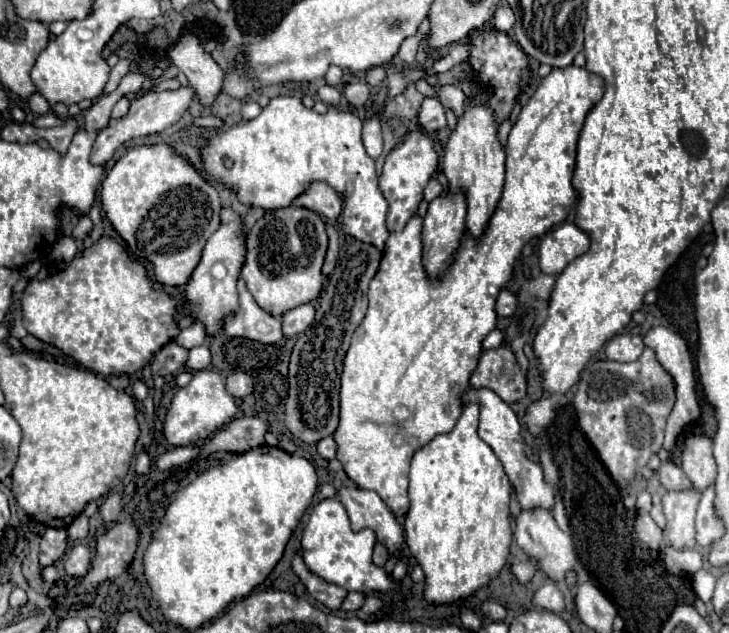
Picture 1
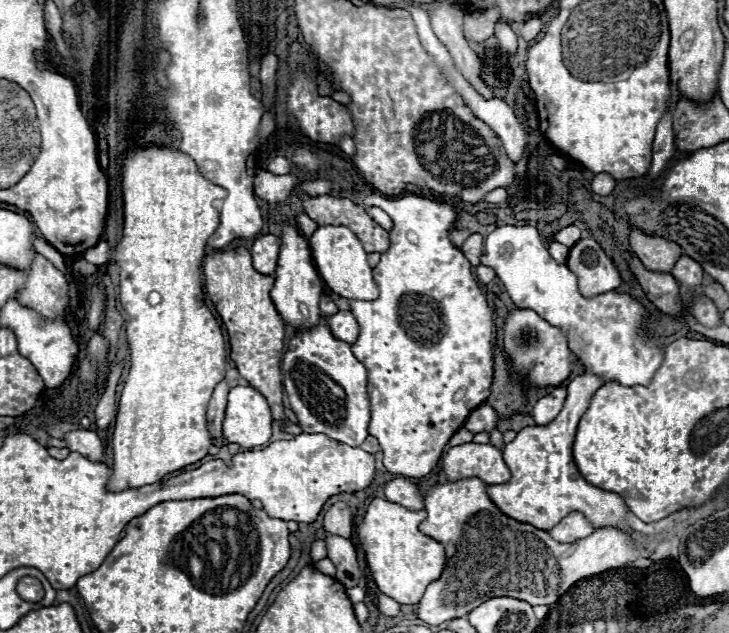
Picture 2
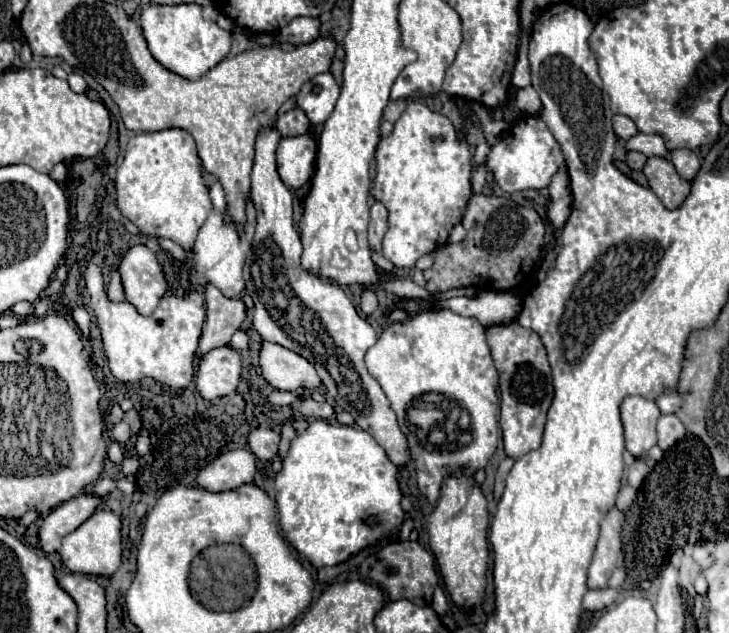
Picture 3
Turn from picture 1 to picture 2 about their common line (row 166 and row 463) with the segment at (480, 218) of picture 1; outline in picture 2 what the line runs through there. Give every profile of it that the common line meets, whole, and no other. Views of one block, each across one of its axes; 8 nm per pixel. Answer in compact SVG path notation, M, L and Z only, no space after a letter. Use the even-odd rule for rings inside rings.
M468 442L468 444L454 446L454 448L450 448L450 450L444 454L444 458L442 458L442 468L444 468L448 480L468 478L468 476L480 478L480 480L484 480L486 484L502 484L502 482L508 482L508 480L510 480L510 470L508 470L508 466L506 466L504 460L502 460L502 450L498 450L498 448L492 446L492 444L474 444L474 442Z

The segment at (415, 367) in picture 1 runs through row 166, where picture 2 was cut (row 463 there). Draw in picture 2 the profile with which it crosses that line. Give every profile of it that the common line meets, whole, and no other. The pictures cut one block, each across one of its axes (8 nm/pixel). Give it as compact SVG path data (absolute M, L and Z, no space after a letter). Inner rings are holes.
M580 374L572 378L562 412L548 426L528 426L520 430L518 436L502 448L504 462L508 464L512 478L504 484L488 484L486 490L492 502L504 514L518 522L532 524L538 530L550 530L566 514L582 512L596 528L614 526L628 530L628 526L624 524L624 514L628 512L624 500L614 492L606 492L588 484L578 472L572 458L572 442L578 422L588 408L588 400L600 386L602 380L594 374Z

